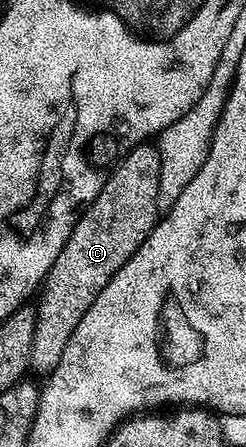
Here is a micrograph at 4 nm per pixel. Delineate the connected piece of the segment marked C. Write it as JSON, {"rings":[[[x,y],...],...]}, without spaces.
{"rings":[[[154,143],[136,144],[114,165],[107,181],[101,186],[101,194],[79,214],[61,254],[53,262],[46,280],[41,285],[41,297],[37,303],[37,330],[33,336],[30,371],[49,374],[61,362],[77,322],[93,306],[97,294],[105,290],[107,283],[137,254],[137,250],[149,238],[161,219],[157,190],[161,182],[161,154]]]}

